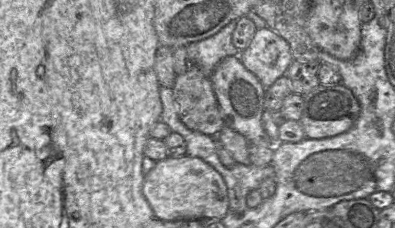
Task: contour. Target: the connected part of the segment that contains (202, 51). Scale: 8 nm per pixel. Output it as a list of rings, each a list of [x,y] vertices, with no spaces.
[[[234,19],[216,34],[186,46],[187,56],[205,77],[210,78],[214,68],[227,56],[238,56],[241,52],[232,44],[232,33],[238,23]]]

